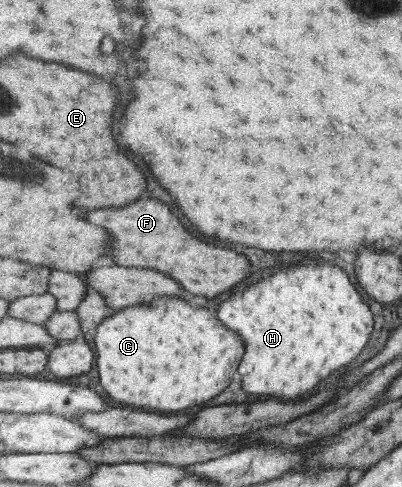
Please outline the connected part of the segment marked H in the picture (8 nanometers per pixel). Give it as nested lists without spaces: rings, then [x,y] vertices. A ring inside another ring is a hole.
[[[335,264],[283,268],[273,276],[235,288],[229,293],[229,299],[220,303],[215,314],[247,342],[247,356],[238,370],[243,390],[277,400],[305,394],[337,370],[345,371],[371,340],[374,323],[369,305],[349,280],[349,274]]]

